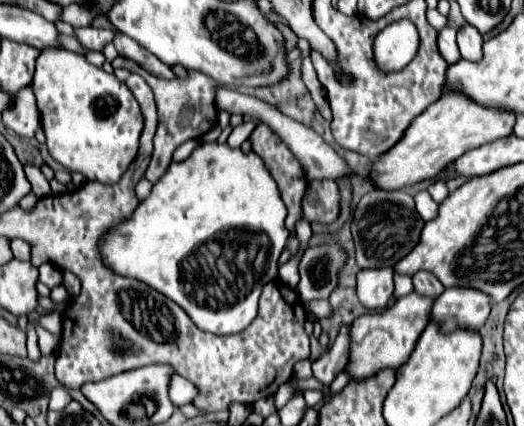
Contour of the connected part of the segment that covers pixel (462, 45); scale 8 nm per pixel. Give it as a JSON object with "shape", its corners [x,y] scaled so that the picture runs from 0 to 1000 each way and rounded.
{"shape":[[[885,56],[878,70],[874,70],[874,113],[878,113],[878,127],[885,141],[897,141],[897,146],[908,146],[920,136],[920,80],[897,61],[897,56]]]}

